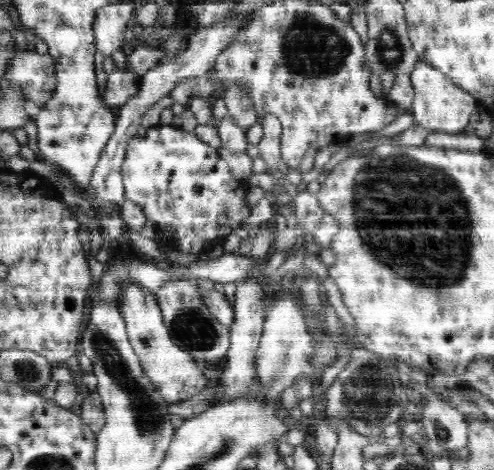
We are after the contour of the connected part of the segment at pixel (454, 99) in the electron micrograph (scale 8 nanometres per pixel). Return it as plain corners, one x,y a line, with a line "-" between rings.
419,62
410,73
410,80
414,87
415,97
410,111
417,124
430,131
463,133
470,122
470,116
478,111
478,104
472,93
466,92
462,87
453,84
452,79
446,76
431,64

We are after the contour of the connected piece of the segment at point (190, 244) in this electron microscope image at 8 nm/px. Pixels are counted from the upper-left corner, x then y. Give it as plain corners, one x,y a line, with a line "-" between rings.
156,126
156,128
148,128
138,133
128,141
126,144
126,156
122,164
121,173
123,176
124,185
124,198
131,202
136,202
141,206
144,212
145,218
155,225
156,235
166,240
174,240
178,244
179,251
200,254
203,248
206,248
209,244
221,244
230,234
236,233
237,230
243,228
243,225
247,223
247,219
252,213
252,206
249,206
246,201
246,194
248,194
249,183
235,180
232,178
230,169
224,159
216,153
217,148
213,148
210,144
202,142
194,131
184,132
182,128
172,128
172,126

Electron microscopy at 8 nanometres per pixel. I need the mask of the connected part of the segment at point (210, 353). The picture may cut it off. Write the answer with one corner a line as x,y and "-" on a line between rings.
170,280
156,294
162,309
162,318
169,332
171,342
190,354
196,362
215,364
227,356
230,349
230,327
212,316
204,301
200,299
199,286
188,280

